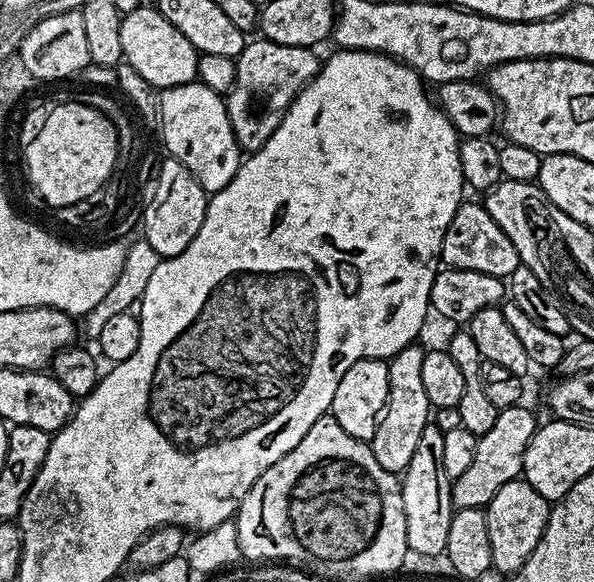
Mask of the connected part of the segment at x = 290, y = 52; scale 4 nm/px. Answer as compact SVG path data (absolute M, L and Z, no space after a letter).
M249 41L236 59L234 84L226 95L230 128L234 128L236 142L244 152L262 148L262 144L274 136L274 128L278 128L289 104L300 95L322 65L321 59L316 59L309 47L259 41Z

